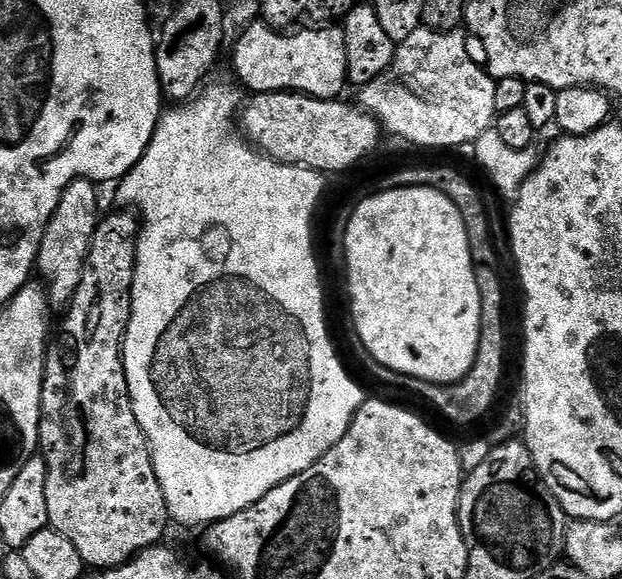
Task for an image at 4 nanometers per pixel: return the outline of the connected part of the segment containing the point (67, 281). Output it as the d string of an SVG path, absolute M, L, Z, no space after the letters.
M90 179L71 181L71 185L67 185L63 197L59 197L59 205L43 233L43 241L37 254L36 270L39 275L41 271L42 277L40 276L40 278L47 284L50 308L68 308L75 289L79 289L87 253L91 249L95 229L103 215L101 199L97 196L97 191L99 191L98 184L92 183Z

